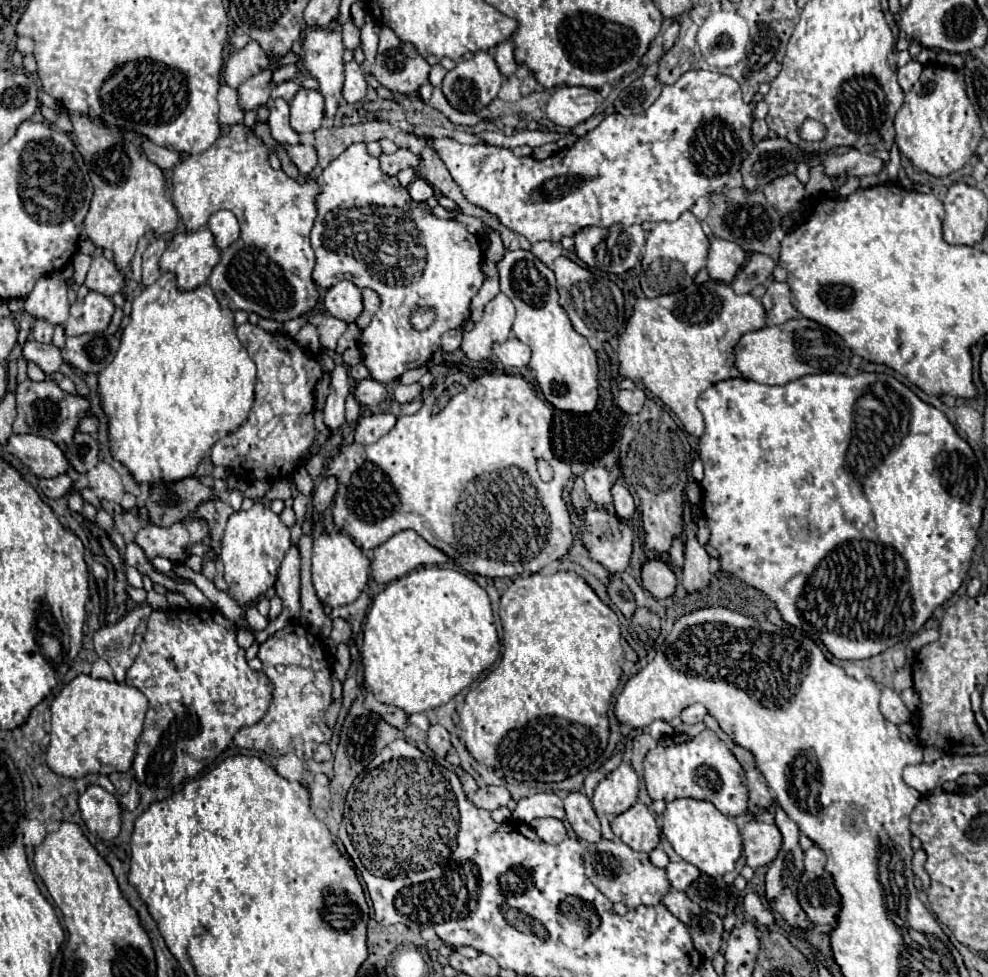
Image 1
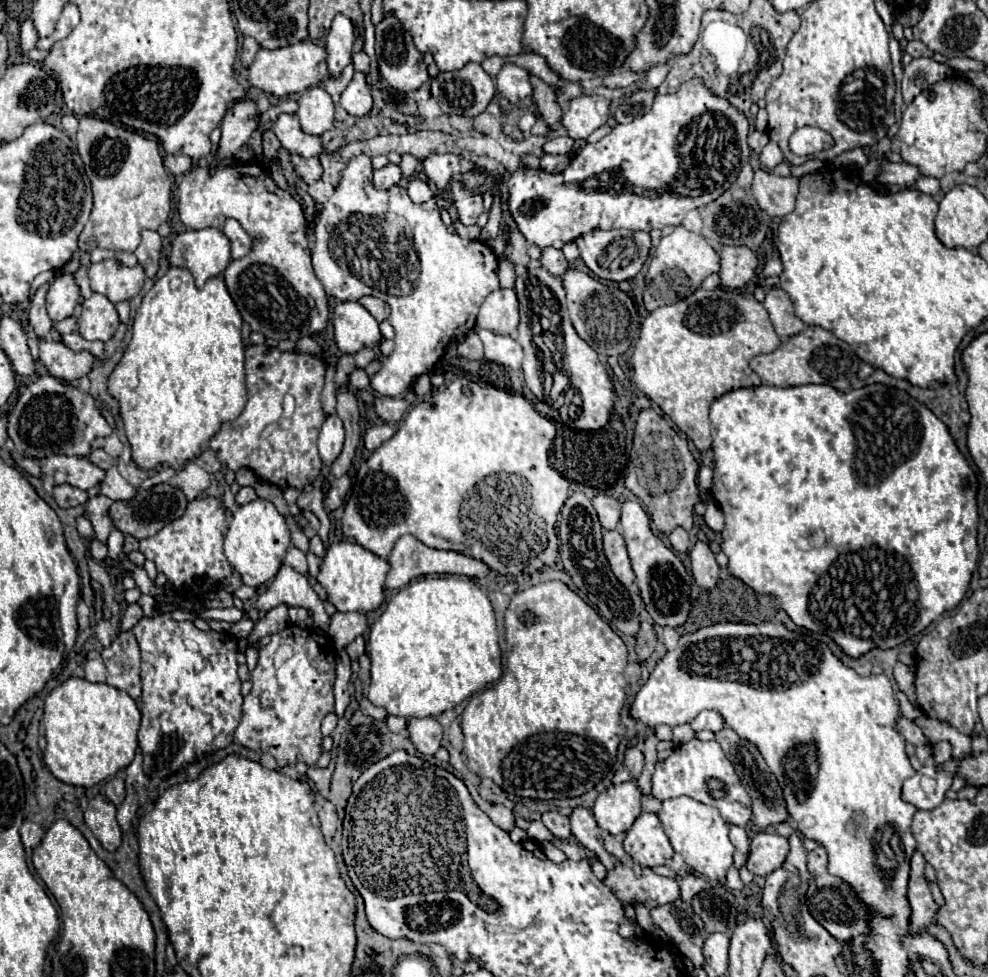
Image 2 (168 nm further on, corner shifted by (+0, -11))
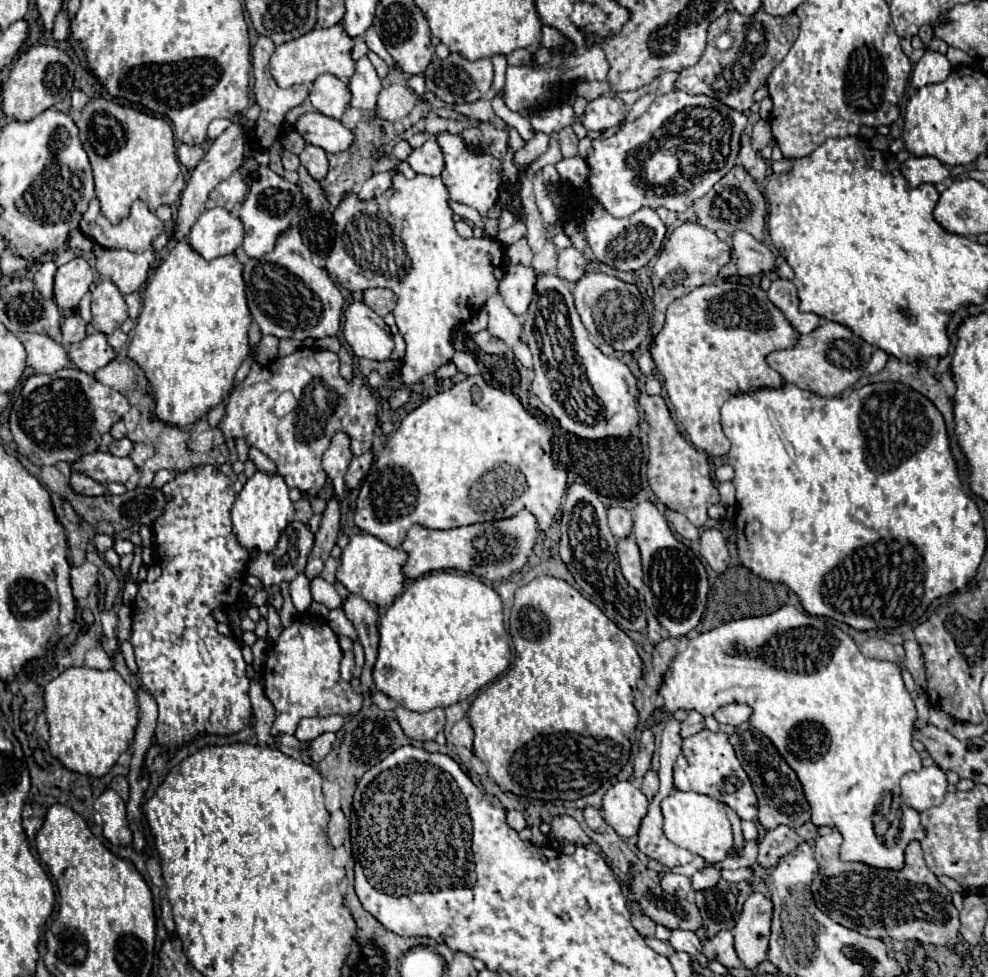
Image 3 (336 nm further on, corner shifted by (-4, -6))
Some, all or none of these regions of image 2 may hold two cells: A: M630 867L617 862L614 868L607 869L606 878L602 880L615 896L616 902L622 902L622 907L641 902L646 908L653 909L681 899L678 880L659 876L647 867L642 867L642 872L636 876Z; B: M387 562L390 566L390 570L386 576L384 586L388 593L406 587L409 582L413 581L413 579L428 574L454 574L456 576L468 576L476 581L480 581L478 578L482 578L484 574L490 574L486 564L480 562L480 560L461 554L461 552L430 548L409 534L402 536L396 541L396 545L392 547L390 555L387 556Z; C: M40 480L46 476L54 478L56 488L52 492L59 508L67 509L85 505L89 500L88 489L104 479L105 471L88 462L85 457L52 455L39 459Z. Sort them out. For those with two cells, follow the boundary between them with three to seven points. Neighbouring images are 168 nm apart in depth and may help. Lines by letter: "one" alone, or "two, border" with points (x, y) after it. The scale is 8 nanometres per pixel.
A: one
B: one
C: two, border (57, 485), (69, 483), (86, 491)

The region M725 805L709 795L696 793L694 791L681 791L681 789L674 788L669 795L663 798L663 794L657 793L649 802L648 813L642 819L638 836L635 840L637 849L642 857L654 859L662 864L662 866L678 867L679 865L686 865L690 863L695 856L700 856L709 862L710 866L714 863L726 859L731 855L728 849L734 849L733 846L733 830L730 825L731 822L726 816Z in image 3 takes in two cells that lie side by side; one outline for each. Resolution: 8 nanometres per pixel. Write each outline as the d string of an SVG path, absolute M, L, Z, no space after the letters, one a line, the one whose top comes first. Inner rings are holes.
M674 788L669 795L660 802L663 819L664 835L674 845L687 849L694 856L700 856L709 862L714 863L726 859L731 855L728 849L734 849L733 830L731 822L726 816L725 805L709 795L696 793L694 791L681 791Z
M658 792L657 796L649 802L648 813L642 819L635 844L642 857L647 856L660 862L662 866L672 869L690 863L695 856L687 849L674 845L664 835L664 817L660 807L662 799L663 794Z

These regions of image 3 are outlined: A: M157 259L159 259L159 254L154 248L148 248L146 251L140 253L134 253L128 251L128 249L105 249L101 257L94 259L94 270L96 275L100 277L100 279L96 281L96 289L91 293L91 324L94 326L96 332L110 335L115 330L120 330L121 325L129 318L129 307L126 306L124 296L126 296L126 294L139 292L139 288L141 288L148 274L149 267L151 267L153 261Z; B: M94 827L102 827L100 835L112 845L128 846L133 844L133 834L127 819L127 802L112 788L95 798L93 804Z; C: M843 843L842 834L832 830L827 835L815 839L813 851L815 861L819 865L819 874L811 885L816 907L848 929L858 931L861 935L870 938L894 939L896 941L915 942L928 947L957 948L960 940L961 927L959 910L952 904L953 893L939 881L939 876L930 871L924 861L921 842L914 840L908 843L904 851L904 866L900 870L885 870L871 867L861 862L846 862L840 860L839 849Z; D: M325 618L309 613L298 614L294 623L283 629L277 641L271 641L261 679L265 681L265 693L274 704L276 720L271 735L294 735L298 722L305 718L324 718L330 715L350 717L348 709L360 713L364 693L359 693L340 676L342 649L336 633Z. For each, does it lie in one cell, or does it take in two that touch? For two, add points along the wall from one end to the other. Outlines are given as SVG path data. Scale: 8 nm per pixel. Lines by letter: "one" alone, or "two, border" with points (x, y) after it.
A: two, border (100, 279), (103, 277), (108, 278), (123, 296)
B: one
C: one
D: one

